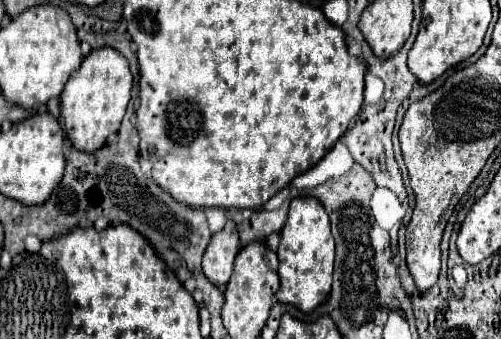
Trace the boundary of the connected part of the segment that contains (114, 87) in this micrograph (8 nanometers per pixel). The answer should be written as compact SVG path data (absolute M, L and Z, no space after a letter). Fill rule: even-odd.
M91 50L91 54L81 62L79 72L75 72L71 80L67 80L59 98L63 128L75 150L95 152L105 144L109 134L119 130L121 118L131 98L131 84L133 76L129 72L129 64L117 50Z

